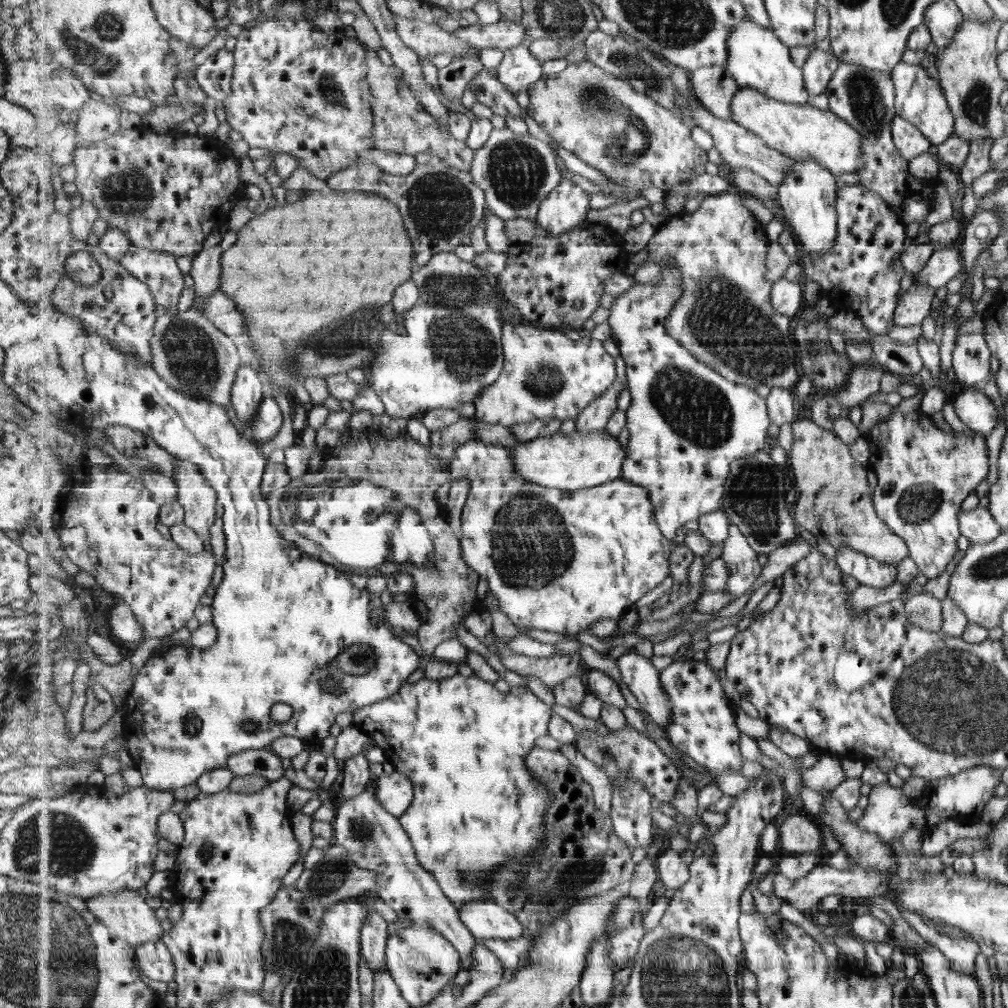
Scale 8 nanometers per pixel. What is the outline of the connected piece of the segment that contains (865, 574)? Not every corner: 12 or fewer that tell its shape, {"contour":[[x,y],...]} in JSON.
{"contour":[[853,548],[837,549],[846,575],[861,585],[887,588],[896,565]]}

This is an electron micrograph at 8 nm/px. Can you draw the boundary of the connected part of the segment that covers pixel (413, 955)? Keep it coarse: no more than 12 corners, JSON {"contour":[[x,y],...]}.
{"contour":[[431,927],[387,939],[388,970],[412,1007],[429,1004],[462,956]]}

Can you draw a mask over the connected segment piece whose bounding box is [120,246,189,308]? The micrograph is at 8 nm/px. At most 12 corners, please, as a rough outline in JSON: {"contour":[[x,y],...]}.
{"contour":[[133,246],[120,262],[159,306],[179,304],[189,279],[171,253]]}

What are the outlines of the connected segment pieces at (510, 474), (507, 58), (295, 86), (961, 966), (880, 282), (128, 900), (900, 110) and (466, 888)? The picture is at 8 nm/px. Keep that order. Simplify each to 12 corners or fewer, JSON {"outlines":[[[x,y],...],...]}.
{"outlines":[[[469,440],[463,557],[571,635],[672,574],[647,488],[545,488]],[[527,44],[505,52],[496,75],[513,94],[543,78]],[[305,18],[253,23],[228,124],[326,181],[375,147],[365,48]],[[893,904],[920,937],[950,961],[951,970],[974,973],[975,941],[942,935],[917,914]],[[839,183],[838,237],[801,256],[875,337],[894,326],[903,228],[879,193]],[[136,890],[86,899],[116,937],[139,947],[162,939],[154,909]],[[919,65],[889,72],[895,108],[931,145],[954,134],[939,82]],[[475,674],[358,709],[455,908],[547,840],[553,708]]]}

